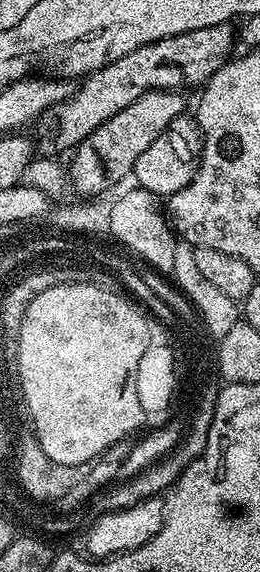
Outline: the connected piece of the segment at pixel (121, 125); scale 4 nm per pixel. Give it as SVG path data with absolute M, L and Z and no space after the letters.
M150 90L142 96L138 96L129 107L123 108L110 120L106 120L86 140L82 140L80 145L75 147L74 159L70 166L70 172L78 174L90 174L94 164L100 162L80 162L79 160L102 160L102 164L110 164L112 168L116 166L116 179L123 183L136 169L138 156L166 132L170 120L174 120L180 114L185 113L184 94L175 90Z

